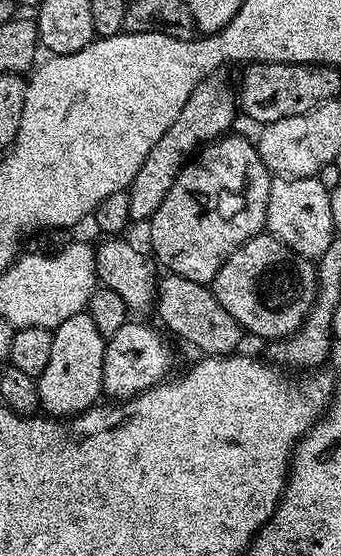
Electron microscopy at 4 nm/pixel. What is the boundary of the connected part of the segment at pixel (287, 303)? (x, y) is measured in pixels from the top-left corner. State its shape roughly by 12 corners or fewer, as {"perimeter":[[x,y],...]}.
{"perimeter":[[274,235],[223,262],[209,286],[244,332],[302,324],[317,279]]}

